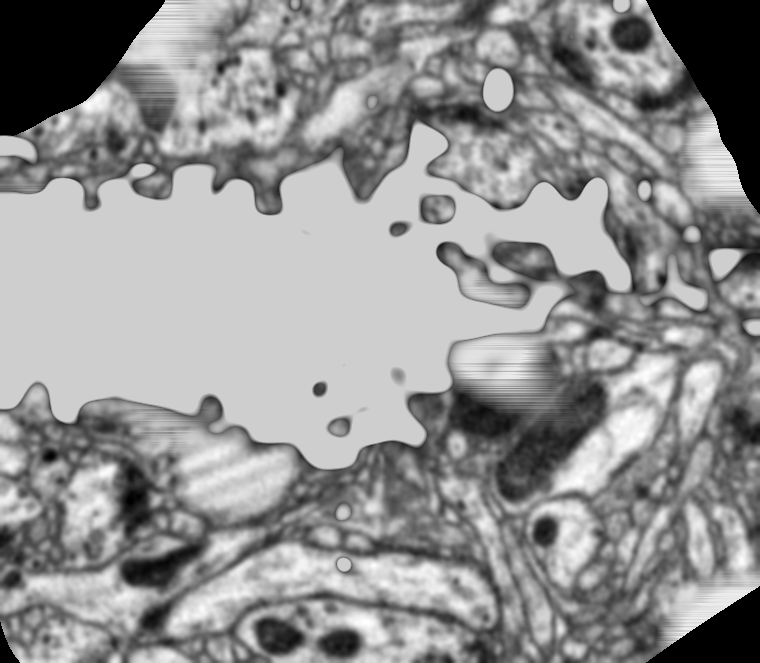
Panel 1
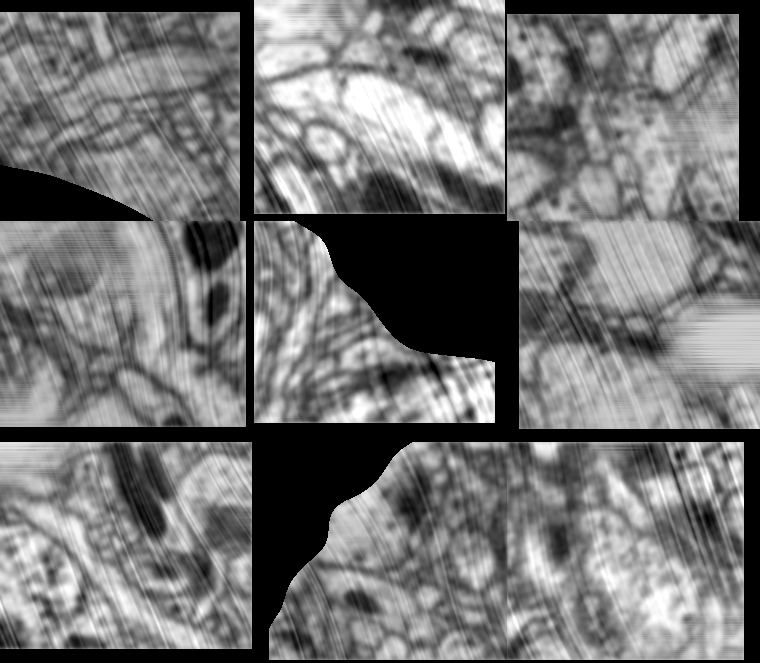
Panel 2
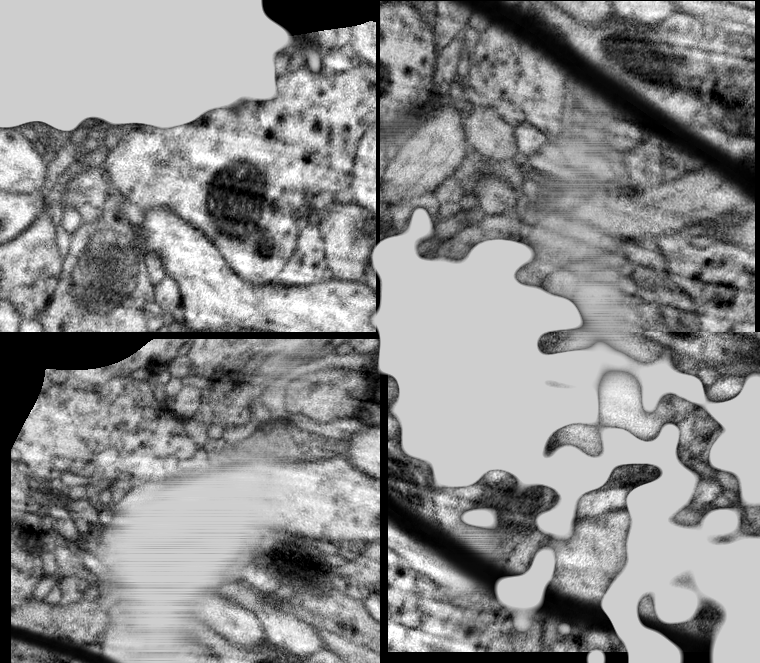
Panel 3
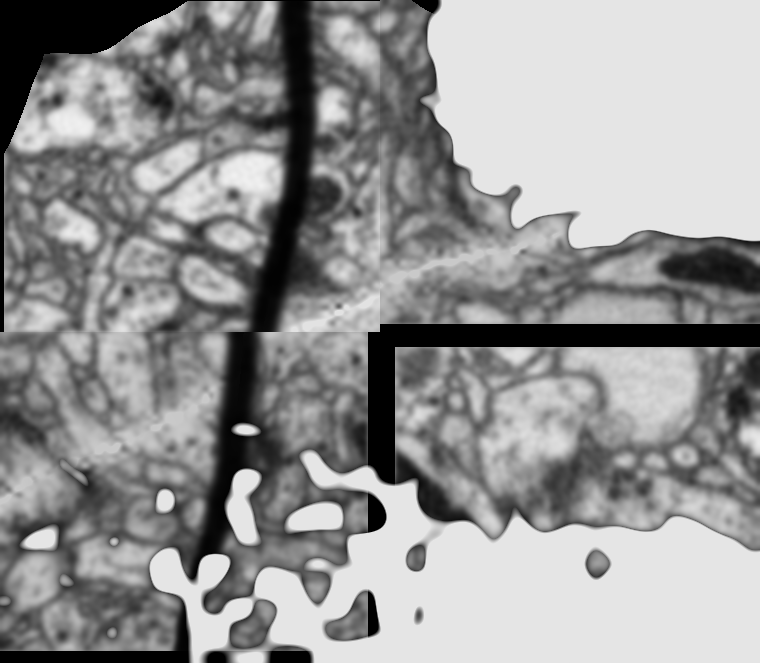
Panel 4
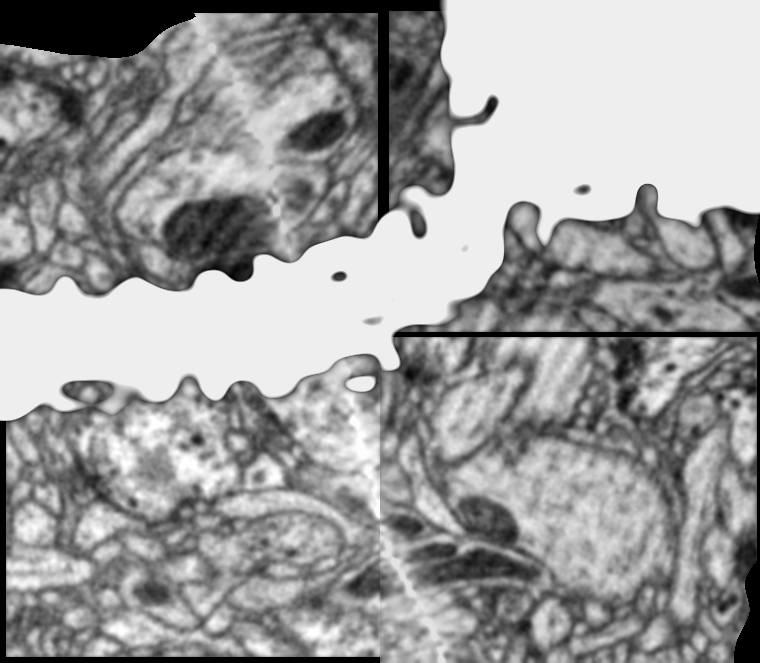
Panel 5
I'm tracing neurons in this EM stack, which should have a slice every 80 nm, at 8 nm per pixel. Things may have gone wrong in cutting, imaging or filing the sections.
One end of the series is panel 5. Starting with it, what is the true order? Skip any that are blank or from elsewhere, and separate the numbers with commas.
5, 1, 4, 2, 3

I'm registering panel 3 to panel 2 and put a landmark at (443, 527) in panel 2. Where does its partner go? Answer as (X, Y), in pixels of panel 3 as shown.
(58, 535)

